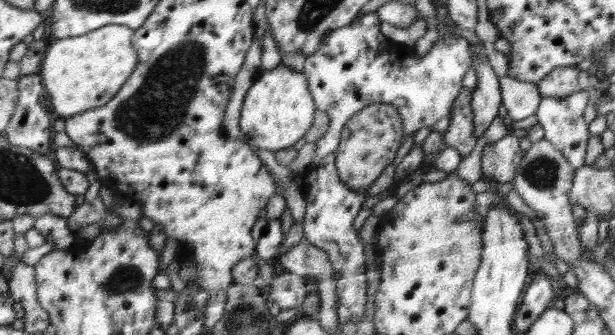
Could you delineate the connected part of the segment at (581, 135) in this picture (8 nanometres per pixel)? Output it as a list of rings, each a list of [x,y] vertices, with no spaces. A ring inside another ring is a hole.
[[[585,90],[572,93],[564,99],[542,98],[538,110],[535,111],[538,125],[543,130],[543,139],[560,148],[568,162],[572,163],[576,169],[584,165],[589,144],[588,139],[591,139],[590,133],[588,133],[588,125],[584,123],[584,117],[582,117],[584,107],[588,105],[588,95],[590,95],[590,91]]]

